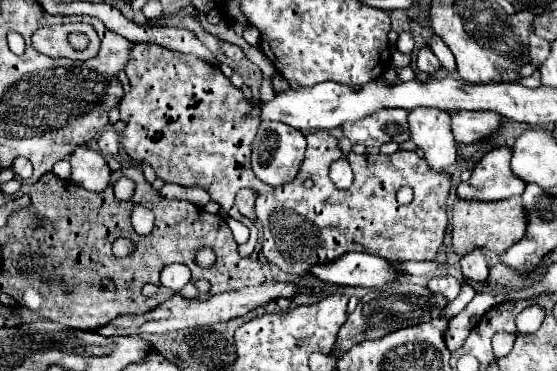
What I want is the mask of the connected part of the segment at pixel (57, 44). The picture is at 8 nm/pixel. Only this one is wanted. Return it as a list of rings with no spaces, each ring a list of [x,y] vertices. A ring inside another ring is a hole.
[[[87,23],[41,27],[31,37],[31,43],[43,55],[49,55],[49,57],[67,57],[67,59],[75,59],[75,61],[87,61],[87,59],[93,59],[95,53],[99,53],[99,37],[97,37],[97,31],[91,25],[87,25]],[[73,31],[85,33],[89,37],[89,47],[85,51],[71,49],[71,45],[67,41],[67,35],[73,33]]]

